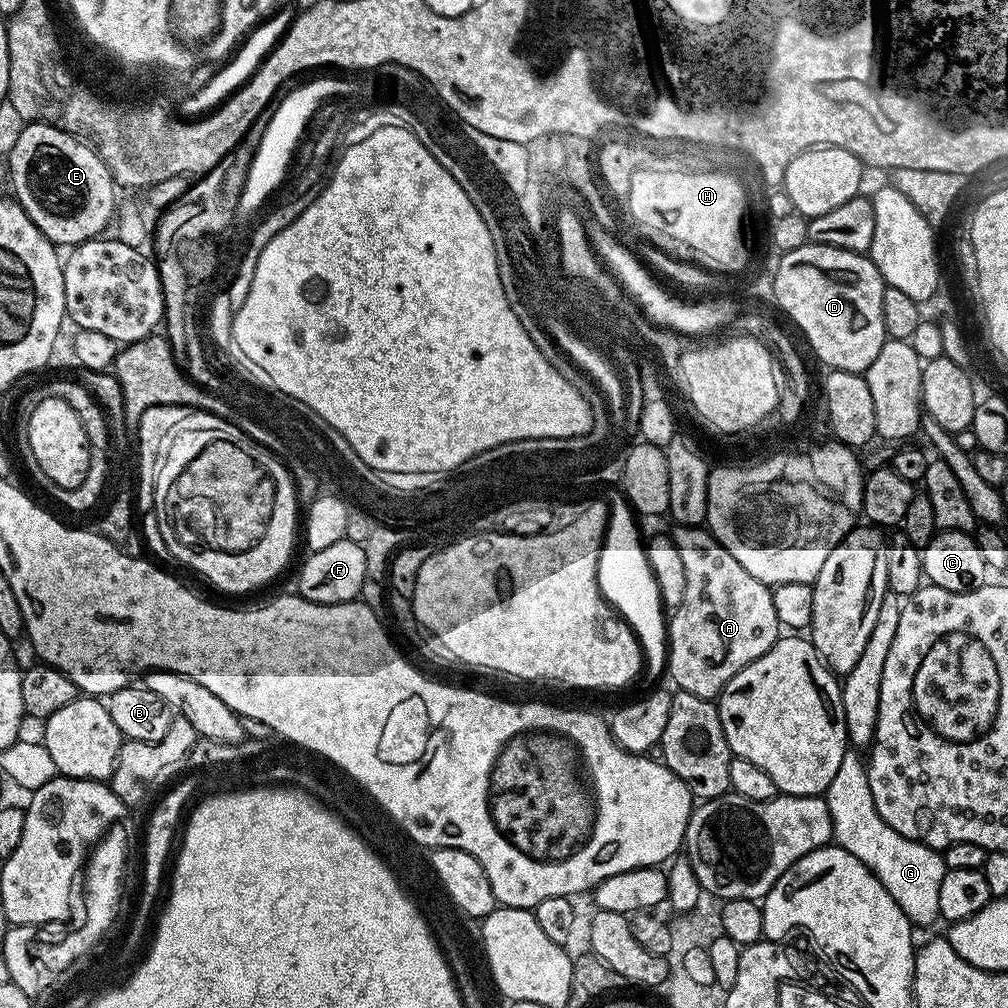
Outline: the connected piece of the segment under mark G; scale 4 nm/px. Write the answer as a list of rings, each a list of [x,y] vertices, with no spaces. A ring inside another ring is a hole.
[[[856,750],[845,752],[842,758],[842,766],[838,766],[838,774],[834,774],[834,782],[830,782],[826,799],[830,818],[832,819],[832,835],[835,843],[841,848],[845,848],[858,862],[862,862],[882,882],[884,889],[898,902],[901,910],[907,914],[913,925],[937,923],[940,911],[938,910],[938,889],[942,886],[942,878],[945,874],[944,857],[937,849],[927,848],[925,844],[914,842],[898,830],[891,828],[878,814],[874,806],[874,794],[870,794],[870,782],[868,781],[868,769],[865,761],[860,760],[861,753]]]

